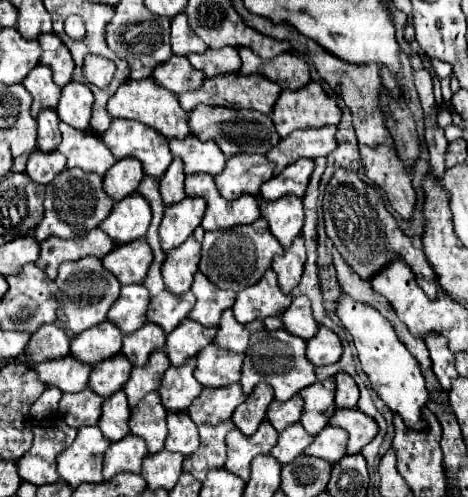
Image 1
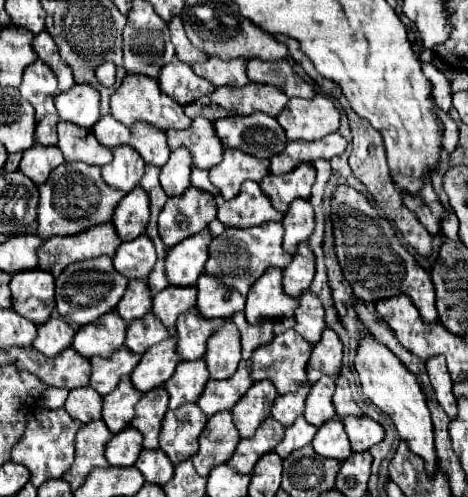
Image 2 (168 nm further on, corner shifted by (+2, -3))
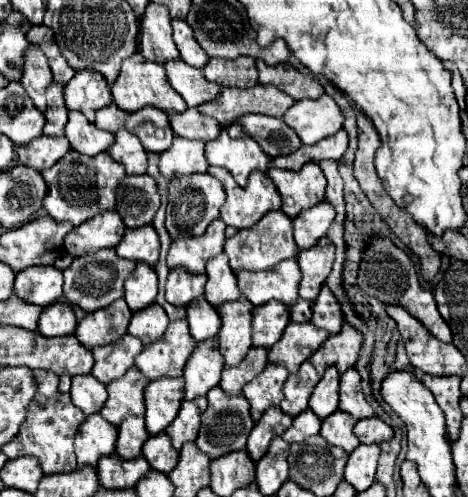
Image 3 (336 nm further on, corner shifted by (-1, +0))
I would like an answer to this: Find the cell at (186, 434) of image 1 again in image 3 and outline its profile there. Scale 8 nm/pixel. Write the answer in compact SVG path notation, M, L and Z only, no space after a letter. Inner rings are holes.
M184 400L182 402L178 416L166 428L166 434L170 436L176 450L180 450L184 442L196 440L198 426L200 426L200 414L202 414L202 410L198 406L198 400Z

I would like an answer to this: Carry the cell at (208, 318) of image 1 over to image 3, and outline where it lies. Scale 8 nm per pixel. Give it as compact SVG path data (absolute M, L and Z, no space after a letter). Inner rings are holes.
M218 254L208 260L208 282L206 282L206 298L212 306L220 306L224 302L236 300L240 296L240 288L236 276L228 264L228 256Z

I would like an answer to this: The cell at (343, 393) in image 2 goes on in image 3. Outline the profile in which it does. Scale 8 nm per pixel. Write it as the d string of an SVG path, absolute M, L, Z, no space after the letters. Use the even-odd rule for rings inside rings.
M352 368L340 376L340 410L352 414L356 420L372 418L374 410L366 402L360 386L360 374Z

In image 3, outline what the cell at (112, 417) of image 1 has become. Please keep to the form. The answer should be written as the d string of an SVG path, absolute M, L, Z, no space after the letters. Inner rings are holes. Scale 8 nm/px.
M132 366L122 378L112 380L106 390L108 390L108 400L102 406L100 414L104 420L110 424L118 426L126 416L144 416L144 384L150 380L136 368Z

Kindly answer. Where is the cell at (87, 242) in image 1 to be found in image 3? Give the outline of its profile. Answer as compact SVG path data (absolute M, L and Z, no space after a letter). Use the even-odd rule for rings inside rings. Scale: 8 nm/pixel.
M100 212L100 216L94 216L88 224L76 226L64 238L64 248L72 256L96 254L102 248L114 248L122 240L124 232L124 222L116 212Z

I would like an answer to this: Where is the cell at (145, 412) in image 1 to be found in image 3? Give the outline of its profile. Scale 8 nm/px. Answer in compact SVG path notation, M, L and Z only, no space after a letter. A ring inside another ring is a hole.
M184 378L154 380L144 390L146 428L154 436L170 426L184 400Z

